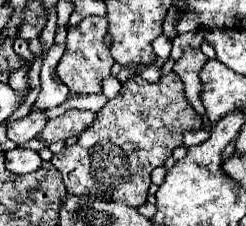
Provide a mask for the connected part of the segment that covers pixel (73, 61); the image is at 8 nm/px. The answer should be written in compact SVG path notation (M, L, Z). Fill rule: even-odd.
M89 16L75 26L69 26L69 40L61 62L57 64L57 76L69 88L69 96L77 94L99 94L101 82L111 74L113 56L109 48L105 48L107 34L107 18Z

